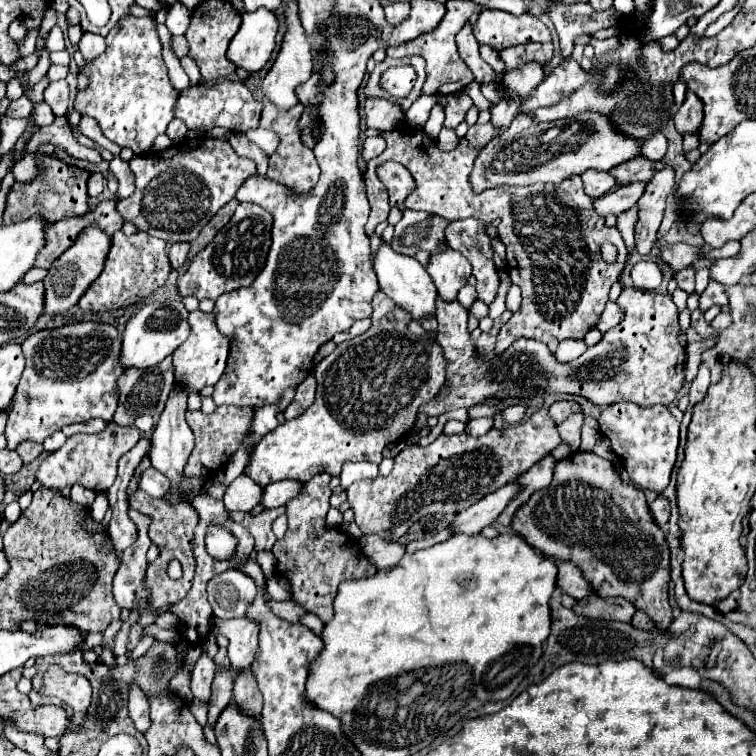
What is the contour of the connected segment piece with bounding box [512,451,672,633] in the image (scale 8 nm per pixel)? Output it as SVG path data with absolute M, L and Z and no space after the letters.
M576 451L576 453L572 453L570 457L558 461L558 463L556 463L556 469L554 469L554 481L552 481L548 487L536 491L536 493L530 497L530 501L524 503L524 505L516 511L514 521L512 521L512 529L514 529L516 533L520 533L520 535L526 539L526 543L528 543L530 547L538 549L538 551L540 551L542 555L546 555L548 559L554 557L554 559L578 563L578 567L584 571L584 577L590 581L590 585L592 585L592 589L594 589L596 595L600 595L600 597L616 597L616 595L618 595L618 597L628 599L636 609L648 613L648 617L656 623L656 629L658 629L660 633L668 633L668 625L672 623L672 609L670 609L670 603L668 603L668 555L670 555L670 551L668 551L666 535L662 533L662 529L660 529L658 525L654 525L652 513L650 513L648 503L646 503L646 497L644 497L644 491L638 489L638 487L634 487L632 483L624 483L610 461L606 461L606 459L602 459L602 457L594 455L594 453L586 453L586 451Z

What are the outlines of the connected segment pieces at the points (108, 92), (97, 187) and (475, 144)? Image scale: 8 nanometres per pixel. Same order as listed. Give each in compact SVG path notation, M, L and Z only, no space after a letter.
M128 15L112 27L106 43L108 49L84 67L84 73L90 77L90 87L76 95L74 107L82 115L94 117L110 141L120 147L130 147L134 155L144 155L150 151L154 139L166 133L168 123L174 119L178 99L178 91L172 87L162 59L156 21Z
M92 173L88 179L88 195L98 197L104 189L104 175L102 173Z
M484 123L484 125L474 125L468 129L466 133L466 141L472 149L482 149L490 139L494 137L494 129L492 129L492 123Z

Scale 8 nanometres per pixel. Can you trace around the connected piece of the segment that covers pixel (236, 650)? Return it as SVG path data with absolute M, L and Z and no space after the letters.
M214 619L214 635L222 633L228 637L228 659L232 663L234 673L240 673L250 667L256 657L258 643L258 627L250 619Z

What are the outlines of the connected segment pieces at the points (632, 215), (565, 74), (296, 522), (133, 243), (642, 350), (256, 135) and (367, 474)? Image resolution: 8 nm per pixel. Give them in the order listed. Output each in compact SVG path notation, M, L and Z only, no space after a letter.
M636 207L620 213L620 217L618 217L618 221L616 221L616 227L618 227L618 231L622 231L624 243L626 247L628 247L628 259L626 259L626 263L630 259L632 251L634 251L634 235L632 235L632 223L634 223L634 221L636 221Z
M572 57L564 59L534 91L532 97L528 97L526 101L520 103L518 113L532 113L538 107L546 107L548 103L558 103L564 95L570 95L572 91L576 91L576 87L582 87L584 83L588 83L588 77L592 77L590 73L584 73L578 65L578 61L574 61Z
M318 473L306 481L298 495L286 503L288 531L276 541L272 553L276 557L278 575L286 577L292 587L292 601L302 605L306 611L318 615L324 623L334 615L336 587L344 579L364 579L376 573L376 567L362 553L356 539L342 529L326 527L326 513L330 509L330 475Z
M116 231L112 235L112 249L108 253L104 271L88 287L78 305L84 311L112 311L134 305L162 287L170 269L172 267L168 261L168 245L162 239L144 235L142 231L138 231L132 237L126 237L122 231Z
M624 287L618 305L626 311L622 323L606 331L598 345L588 347L584 355L570 363L558 363L550 349L534 339L518 339L502 355L482 361L466 327L468 311L458 301L444 303L438 299L436 341L442 345L446 357L446 383L438 397L420 407L410 433L418 434L429 417L438 417L450 409L470 409L490 399L530 399L534 397L534 389L538 389L538 393L580 395L598 407L620 401L632 401L636 405L670 405L684 385L686 363L686 349L678 343L680 325L672 295Z
M252 129L252 131L246 133L246 137L250 137L250 141L260 145L260 149L266 155L272 155L278 149L278 143L280 143L278 135L274 131L268 131L268 129Z
M346 463L344 471L340 475L342 489L348 489L352 483L362 479L376 479L378 477L378 465L372 463Z

